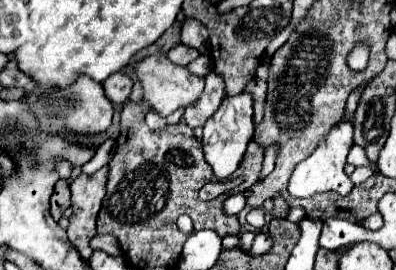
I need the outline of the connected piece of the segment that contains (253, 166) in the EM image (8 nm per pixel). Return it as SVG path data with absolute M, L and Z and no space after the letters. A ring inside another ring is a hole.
M252 141L252 143L248 145L246 155L244 155L242 167L238 167L236 170L243 180L241 185L233 191L234 193L243 192L257 182L258 173L260 173L260 169L262 169L262 159L264 159L262 147Z

